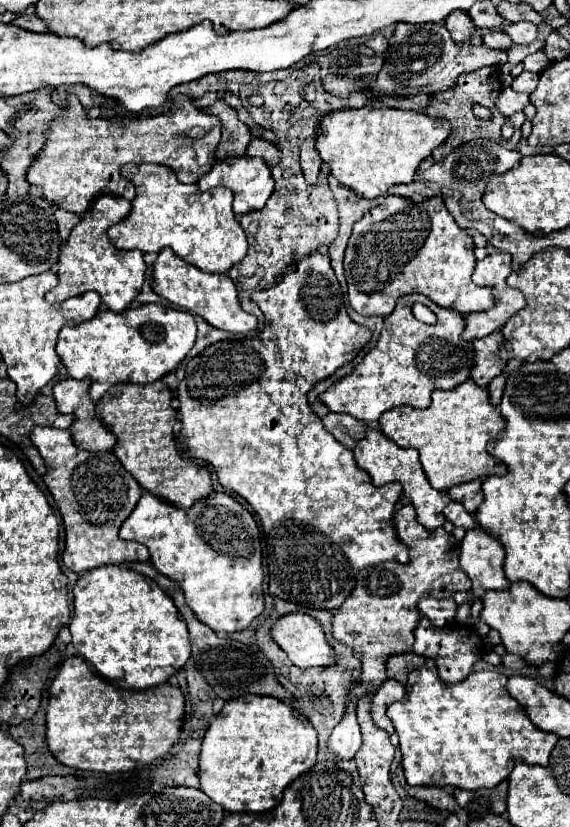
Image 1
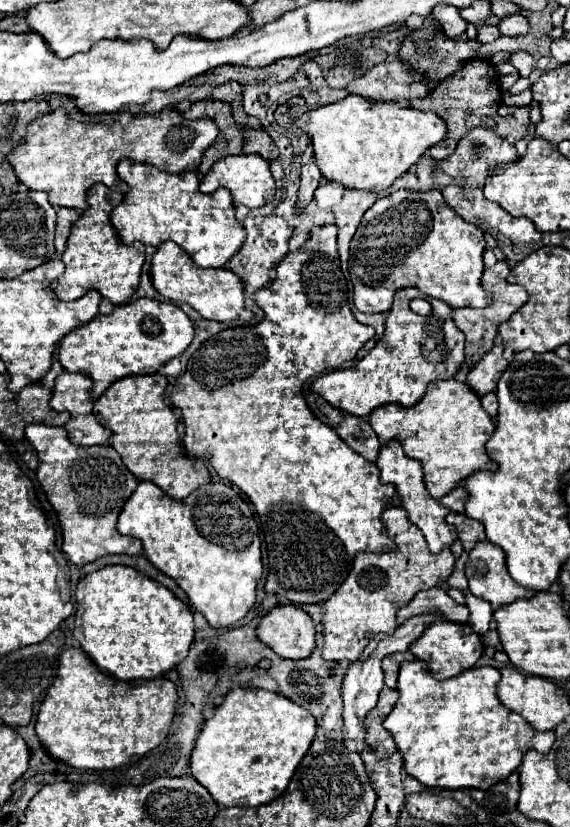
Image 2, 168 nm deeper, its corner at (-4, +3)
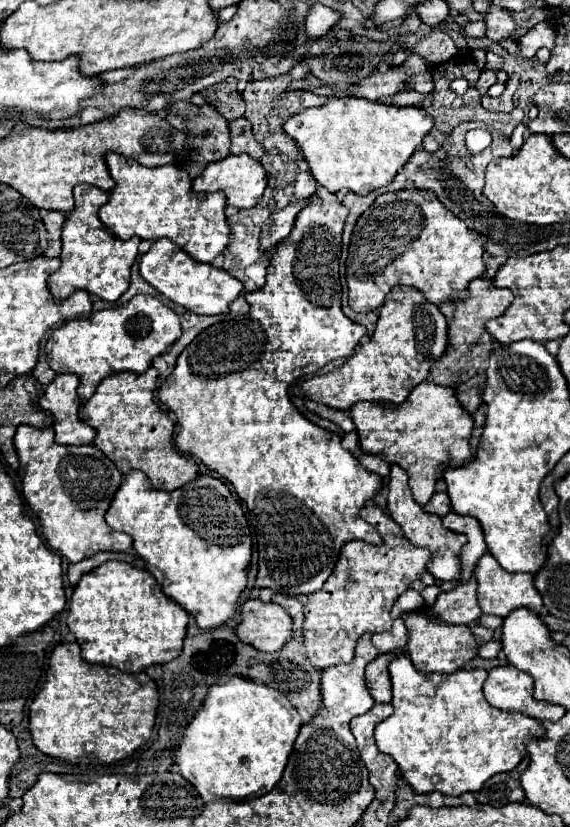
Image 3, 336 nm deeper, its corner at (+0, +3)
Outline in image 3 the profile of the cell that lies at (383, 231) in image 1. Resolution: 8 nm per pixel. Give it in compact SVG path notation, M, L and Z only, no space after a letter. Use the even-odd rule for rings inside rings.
M385 192L363 212L351 236L347 256L349 306L355 312L375 310L397 284L421 290L437 306L465 300L469 282L485 272L483 246L485 236L469 230L433 192Z

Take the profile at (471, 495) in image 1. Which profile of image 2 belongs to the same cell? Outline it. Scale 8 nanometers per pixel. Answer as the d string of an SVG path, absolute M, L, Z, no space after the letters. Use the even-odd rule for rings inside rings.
M457 486L457 488L451 490L449 494L445 494L439 502L441 502L445 508L449 508L451 512L463 512L463 510L465 510L465 500L467 500L467 492L465 492L461 486Z

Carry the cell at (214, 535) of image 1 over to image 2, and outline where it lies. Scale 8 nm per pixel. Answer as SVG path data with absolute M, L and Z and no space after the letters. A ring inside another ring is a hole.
M141 480L119 514L117 530L143 542L149 562L179 584L191 606L195 606L195 610L207 618L211 628L229 628L253 608L257 598L255 590L263 574L259 530L247 502L225 482L203 484L185 500L173 500L153 482Z

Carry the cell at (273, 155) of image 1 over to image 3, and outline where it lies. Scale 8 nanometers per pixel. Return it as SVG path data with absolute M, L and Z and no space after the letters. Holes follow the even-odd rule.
M237 118L229 122L229 130L231 130L231 154L249 154L251 158L261 160L265 148L253 138L249 120Z

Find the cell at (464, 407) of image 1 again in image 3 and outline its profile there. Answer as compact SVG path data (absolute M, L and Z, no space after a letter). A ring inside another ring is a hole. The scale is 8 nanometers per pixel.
M431 380L415 386L399 406L379 402L353 404L351 418L359 434L359 446L389 464L399 464L409 474L413 498L421 506L425 506L435 494L439 470L459 468L475 458L471 450L473 416L463 412L463 406L457 402L451 388L443 388Z

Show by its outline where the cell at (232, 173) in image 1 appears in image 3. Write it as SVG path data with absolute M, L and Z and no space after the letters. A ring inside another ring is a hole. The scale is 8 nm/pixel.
M231 154L231 156L223 158L223 160L211 162L203 170L203 174L193 180L193 190L197 194L221 190L227 196L227 204L235 206L235 208L253 208L261 200L265 188L267 188L267 174L265 174L263 166L257 160L253 160L251 156L247 156L247 154L239 154L239 156Z

